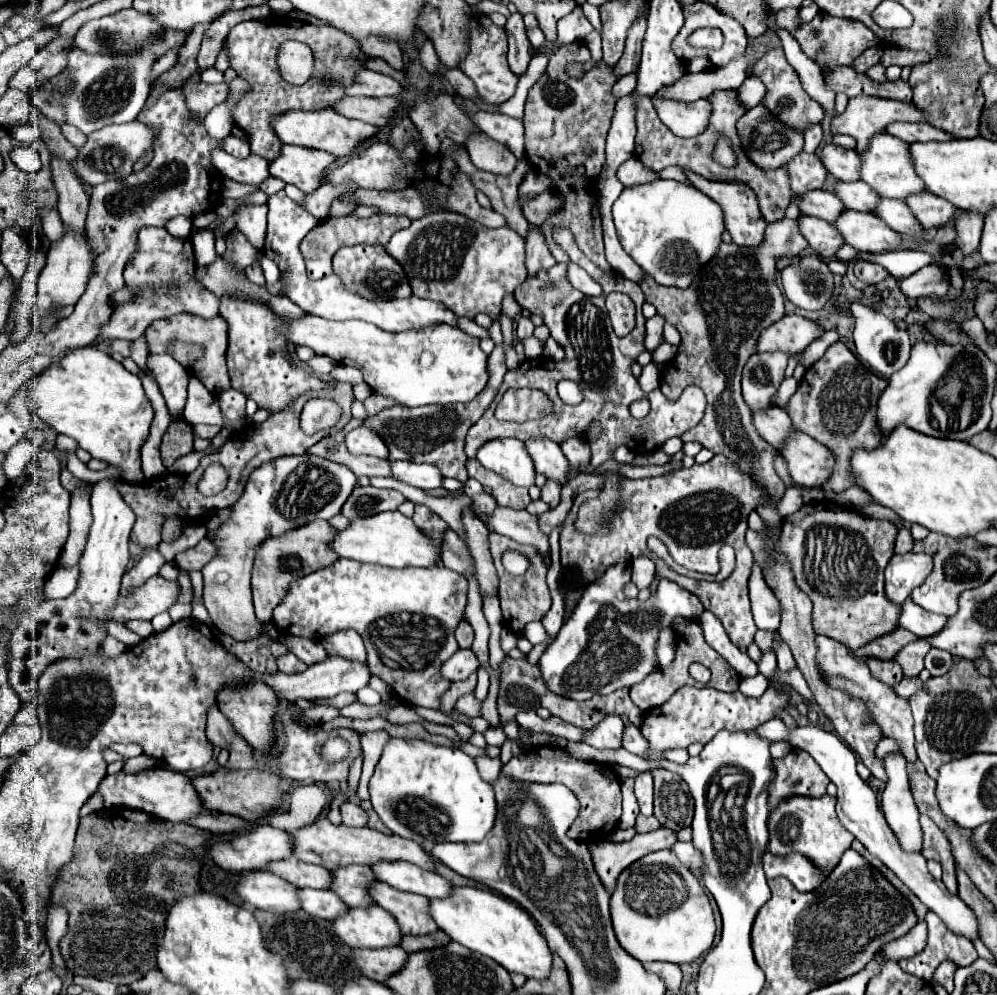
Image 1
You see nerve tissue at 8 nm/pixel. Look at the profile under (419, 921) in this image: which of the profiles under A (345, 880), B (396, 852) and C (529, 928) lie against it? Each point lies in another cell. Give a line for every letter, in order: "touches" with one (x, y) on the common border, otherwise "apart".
A: touches (370, 893)
B: apart
C: touches (432, 917)

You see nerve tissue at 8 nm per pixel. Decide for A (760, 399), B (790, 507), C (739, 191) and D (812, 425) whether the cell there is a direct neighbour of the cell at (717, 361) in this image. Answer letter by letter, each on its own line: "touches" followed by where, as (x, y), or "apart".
A: touches (740, 384)
B: touches (777, 504)
C: touches (751, 246)
D: apart

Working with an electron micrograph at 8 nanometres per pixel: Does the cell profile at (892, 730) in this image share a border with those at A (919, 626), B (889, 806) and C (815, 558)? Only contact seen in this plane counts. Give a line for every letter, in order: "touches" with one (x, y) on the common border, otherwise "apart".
A: apart
B: touches (904, 756)
C: touches (837, 641)

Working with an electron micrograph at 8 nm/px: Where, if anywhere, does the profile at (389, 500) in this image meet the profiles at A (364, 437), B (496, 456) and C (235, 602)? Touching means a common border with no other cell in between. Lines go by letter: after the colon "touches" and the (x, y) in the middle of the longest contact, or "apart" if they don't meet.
A: apart
B: apart
C: touches (346, 499)

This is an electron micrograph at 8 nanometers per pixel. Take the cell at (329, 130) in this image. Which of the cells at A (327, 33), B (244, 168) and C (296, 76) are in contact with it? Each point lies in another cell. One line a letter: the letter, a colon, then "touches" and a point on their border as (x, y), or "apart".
A: touches (288, 111)
B: apart
C: apart

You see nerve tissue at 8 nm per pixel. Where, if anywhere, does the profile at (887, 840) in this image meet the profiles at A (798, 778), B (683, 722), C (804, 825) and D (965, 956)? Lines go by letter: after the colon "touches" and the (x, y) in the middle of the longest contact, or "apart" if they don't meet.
A: touches (815, 761)
B: touches (765, 722)
C: touches (840, 821)
D: touches (949, 928)

